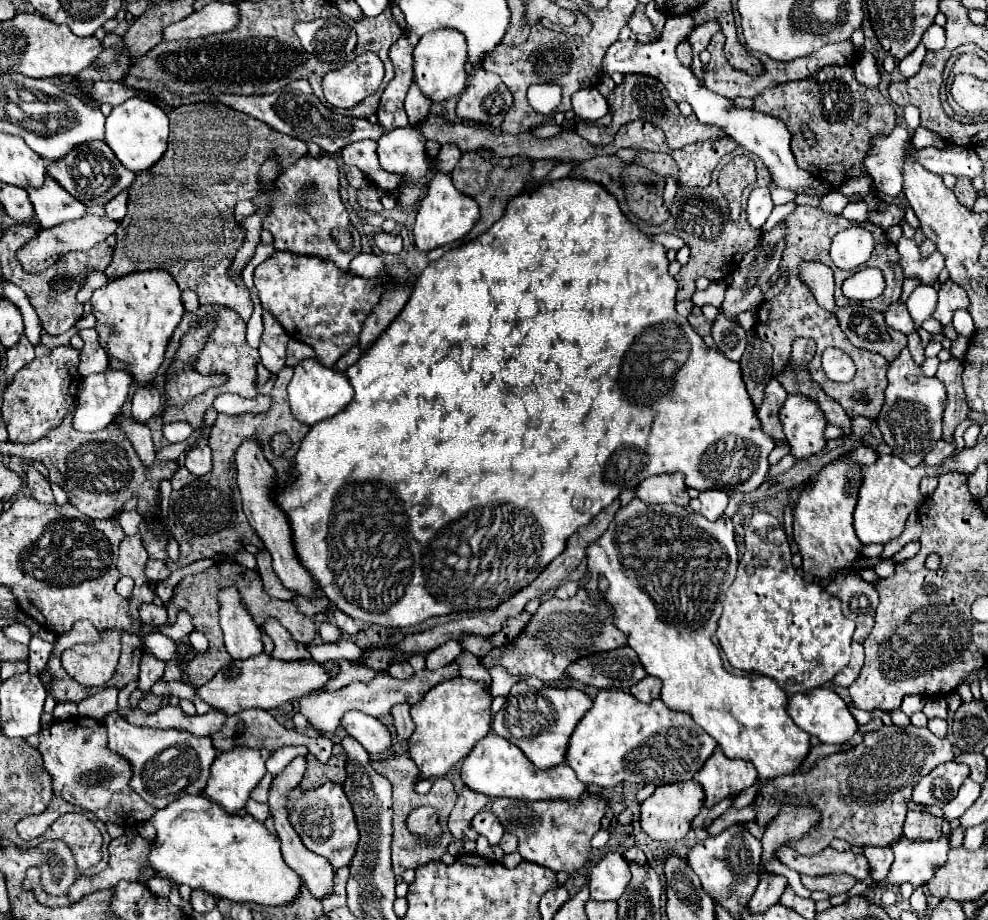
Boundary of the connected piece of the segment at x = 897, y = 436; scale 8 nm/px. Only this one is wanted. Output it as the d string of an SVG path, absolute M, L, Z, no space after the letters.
M907 348L889 364L889 386L885 390L885 404L877 416L877 426L893 454L905 460L909 466L917 466L931 450L931 444L941 438L945 400L945 386L937 378L925 378L921 374L921 366L913 362Z

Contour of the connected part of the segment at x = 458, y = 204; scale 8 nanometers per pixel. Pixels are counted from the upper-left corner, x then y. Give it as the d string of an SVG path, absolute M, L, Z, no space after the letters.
M437 172L433 176L433 180L429 182L427 196L419 204L417 220L413 226L413 244L419 252L429 252L429 250L445 246L457 238L463 238L475 226L477 220L479 220L479 206L475 204L475 200L459 194L457 188L451 184L449 174Z

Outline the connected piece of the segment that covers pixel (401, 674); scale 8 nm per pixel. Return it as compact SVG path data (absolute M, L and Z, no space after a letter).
M401 660L401 662L391 664L387 670L389 670L389 674L391 674L391 676L401 678L401 680L407 680L407 678L411 678L411 676L413 676L413 668L411 668L411 664L409 664L407 660Z

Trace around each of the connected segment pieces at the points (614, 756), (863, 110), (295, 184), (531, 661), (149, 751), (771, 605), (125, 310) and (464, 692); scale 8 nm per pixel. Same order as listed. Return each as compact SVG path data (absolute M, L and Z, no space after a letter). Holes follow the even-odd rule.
M599 690L591 710L579 720L577 728L569 738L565 764L569 764L575 770L577 778L587 786L595 784L601 788L611 788L621 782L663 786L681 780L691 780L695 772L699 772L699 768L705 764L705 760L715 752L715 748L715 740L707 736L703 728L699 728L689 716L671 712L659 698L645 704L623 690Z
M827 66L811 78L769 88L755 98L753 110L781 118L793 134L791 150L799 168L811 172L815 178L825 180L835 190L839 190L847 178L869 174L863 160L869 152L871 138L875 140L879 134L887 136L887 132L891 134L891 128L895 128L893 106L879 90L859 84L851 66ZM801 124L811 126L815 132L819 140L815 148L809 148L809 144L803 140L799 130Z
M305 154L303 158L299 158L295 164L291 164L291 168L287 168L279 176L279 186L277 186L277 192L273 194L273 210L265 218L265 230L269 230L275 236L275 244L273 244L275 250L293 252L293 254L307 254L307 256L319 256L319 258L335 262L341 270L349 268L351 258L355 258L361 252L361 246L359 246L361 236L351 226L347 210L345 208L341 210L339 166L337 166L333 156L329 156L329 154L319 154L319 156ZM309 182L315 184L315 190L311 190L307 194L309 204L305 208L299 208L295 204L295 200L299 198L301 188ZM333 228L345 228L353 236L353 244L347 252L341 250L339 244L333 240L333 236L331 236Z
M583 576L579 580L577 596L569 600L551 598L543 602L535 612L535 616L531 618L529 626L521 632L521 636L503 648L491 650L485 658L481 658L483 666L491 668L499 664L499 666L505 666L511 674L537 676L543 682L551 682L561 678L565 674L567 664L571 664L571 660L579 660L579 656L625 646L627 636L623 636L623 632L619 632L611 624L611 610L605 604L595 606L591 604L591 600L587 600L587 594L583 588L585 582L587 578Z
M109 712L103 718L103 724L109 734L109 748L125 756L133 766L131 788L157 810L185 794L199 794L205 788L211 764L217 756L209 738L175 728L137 728L123 720L117 712Z
M767 512L753 514L749 526L745 528L745 552L739 560L737 576L727 590L717 628L717 640L729 664L737 670L769 676L785 692L809 692L831 682L849 664L853 632L855 622L843 616L841 602L827 594L821 584L807 582L793 568L791 548L779 520Z
M131 272L123 280L111 280L107 286L97 288L91 298L93 314L97 318L99 342L105 346L111 370L123 370L133 376L137 384L149 384L165 358L169 338L181 322L185 308L181 290L169 272Z
M453 678L431 688L419 704L411 706L411 716L417 724L409 752L421 772L421 780L445 776L457 762L461 762L473 746L491 730L491 692L485 682L473 682L467 678Z

